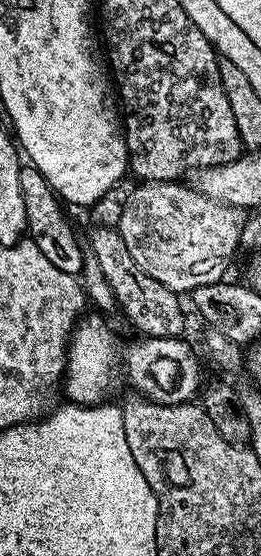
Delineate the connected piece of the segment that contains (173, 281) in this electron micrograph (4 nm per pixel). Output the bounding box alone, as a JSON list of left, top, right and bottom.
[118,180,244,294]

